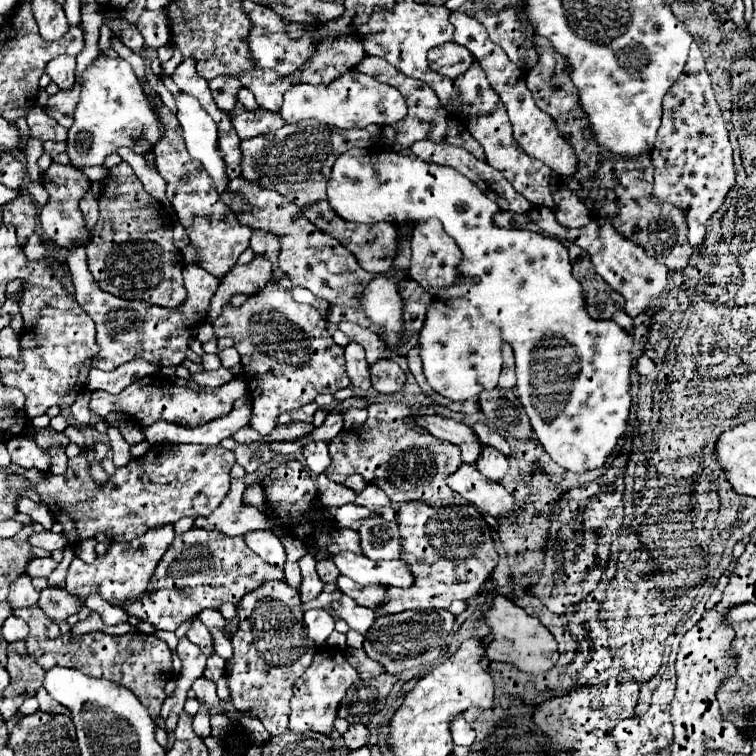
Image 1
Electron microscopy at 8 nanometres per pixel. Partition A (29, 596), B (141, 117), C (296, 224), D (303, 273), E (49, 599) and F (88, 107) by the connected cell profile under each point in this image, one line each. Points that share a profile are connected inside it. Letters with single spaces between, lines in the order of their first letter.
A
B F
C D
E

